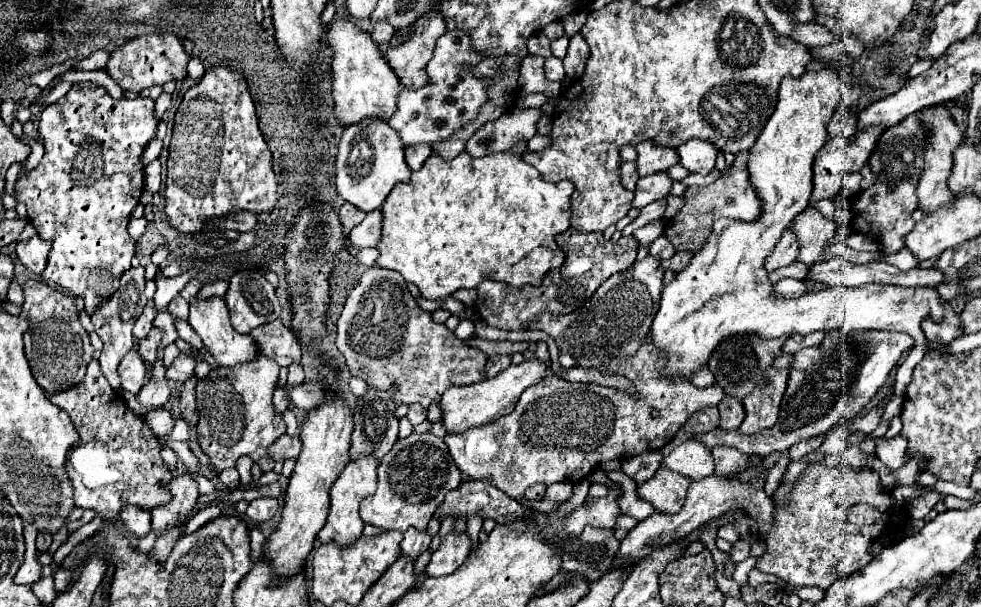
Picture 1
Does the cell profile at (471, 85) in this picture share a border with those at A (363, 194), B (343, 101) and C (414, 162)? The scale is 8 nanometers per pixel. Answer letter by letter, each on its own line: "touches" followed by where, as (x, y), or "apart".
A: touches (396, 133)
B: touches (396, 105)
C: touches (418, 143)

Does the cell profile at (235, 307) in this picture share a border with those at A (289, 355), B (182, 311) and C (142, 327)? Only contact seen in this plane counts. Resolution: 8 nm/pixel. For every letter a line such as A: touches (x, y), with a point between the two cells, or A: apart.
A: touches (263, 323)
B: apart
C: apart

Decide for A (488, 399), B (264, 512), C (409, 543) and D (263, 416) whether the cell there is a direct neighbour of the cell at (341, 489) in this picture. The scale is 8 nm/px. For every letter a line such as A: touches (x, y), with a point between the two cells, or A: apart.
A: apart
B: apart
C: apart
D: apart

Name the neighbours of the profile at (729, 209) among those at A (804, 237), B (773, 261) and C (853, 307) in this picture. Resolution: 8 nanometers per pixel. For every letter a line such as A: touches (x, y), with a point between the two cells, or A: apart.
A: apart
B: apart
C: touches (734, 218)

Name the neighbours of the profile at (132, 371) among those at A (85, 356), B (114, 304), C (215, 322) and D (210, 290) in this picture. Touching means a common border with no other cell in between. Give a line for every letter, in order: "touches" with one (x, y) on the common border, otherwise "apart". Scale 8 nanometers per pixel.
A: apart
B: touches (118, 366)
C: apart
D: apart

